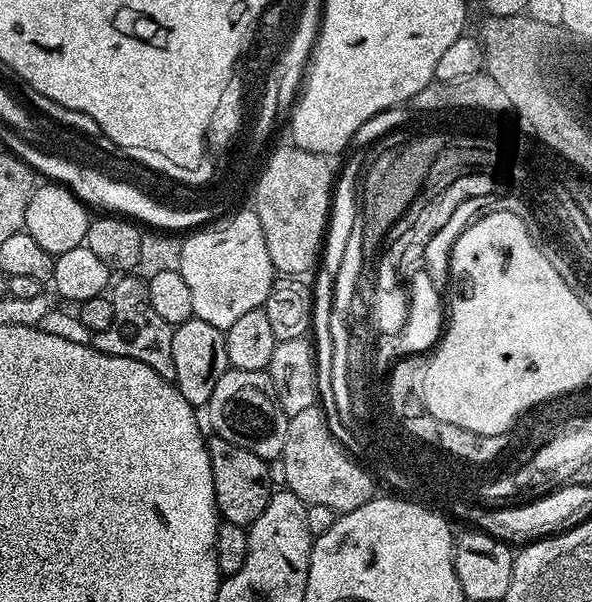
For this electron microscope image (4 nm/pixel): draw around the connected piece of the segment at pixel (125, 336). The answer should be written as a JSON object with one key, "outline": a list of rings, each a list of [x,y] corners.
{"outline":[[[121,275],[112,282],[111,296],[115,307],[115,320],[107,331],[92,334],[91,344],[94,349],[119,355],[127,359],[139,359],[139,363],[147,363],[151,371],[155,371],[163,379],[175,382],[175,359],[171,359],[171,339],[173,338],[174,326],[161,318],[151,307],[149,298],[149,286],[137,275]]]}

